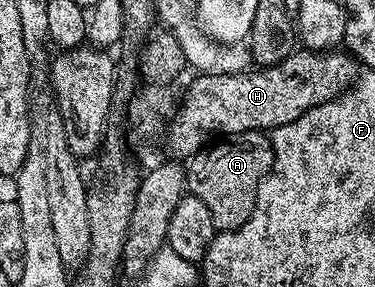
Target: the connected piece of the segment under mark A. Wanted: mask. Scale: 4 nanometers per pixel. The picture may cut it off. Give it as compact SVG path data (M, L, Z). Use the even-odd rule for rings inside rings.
M243 131L213 142L186 163L186 187L210 209L217 232L236 231L254 213L258 185L270 173L274 153L271 138L263 131Z

